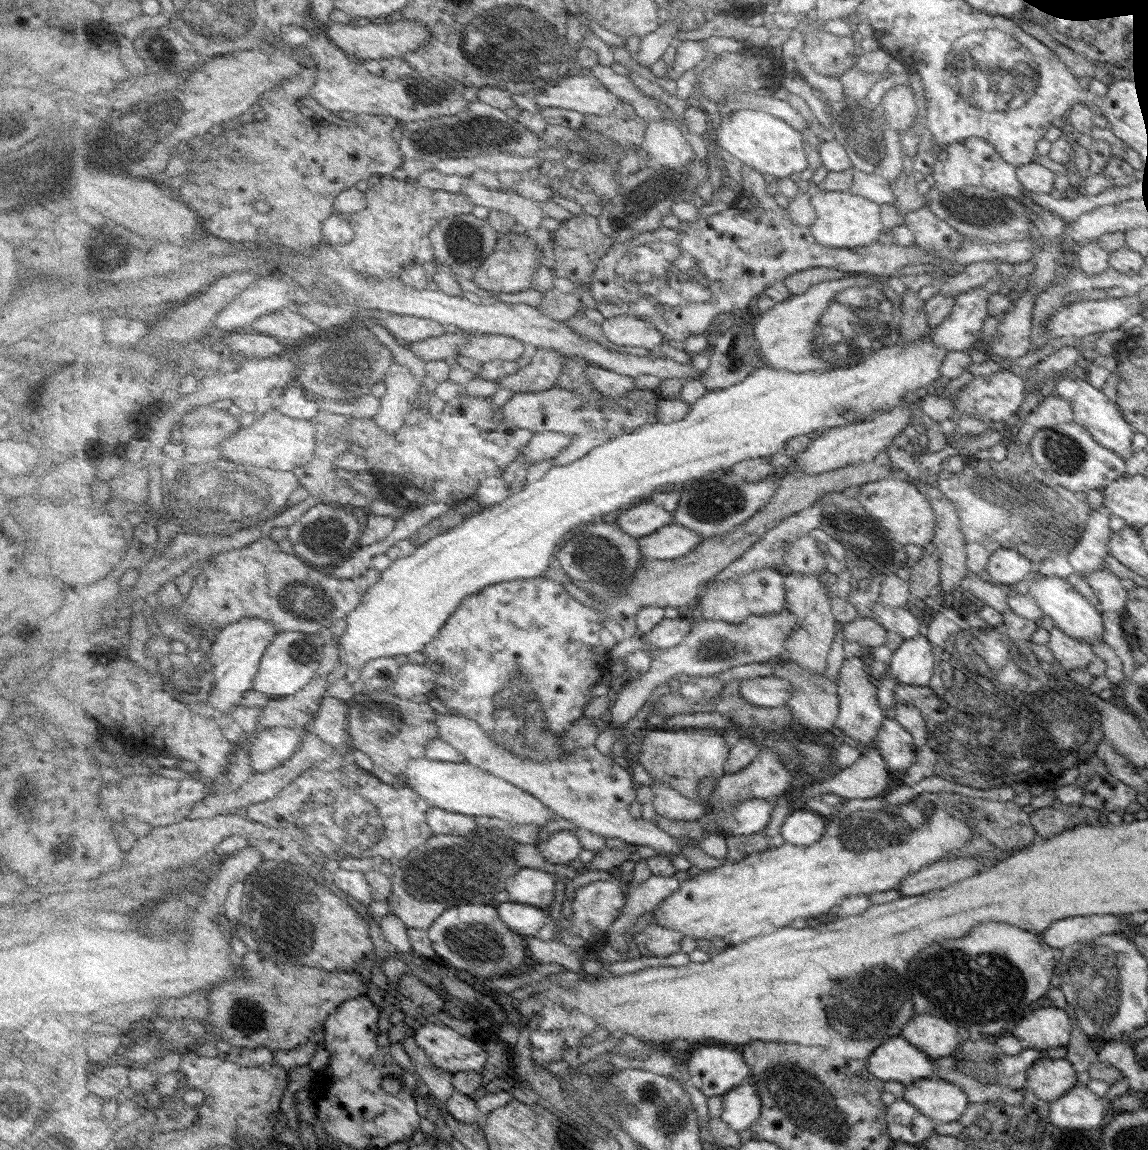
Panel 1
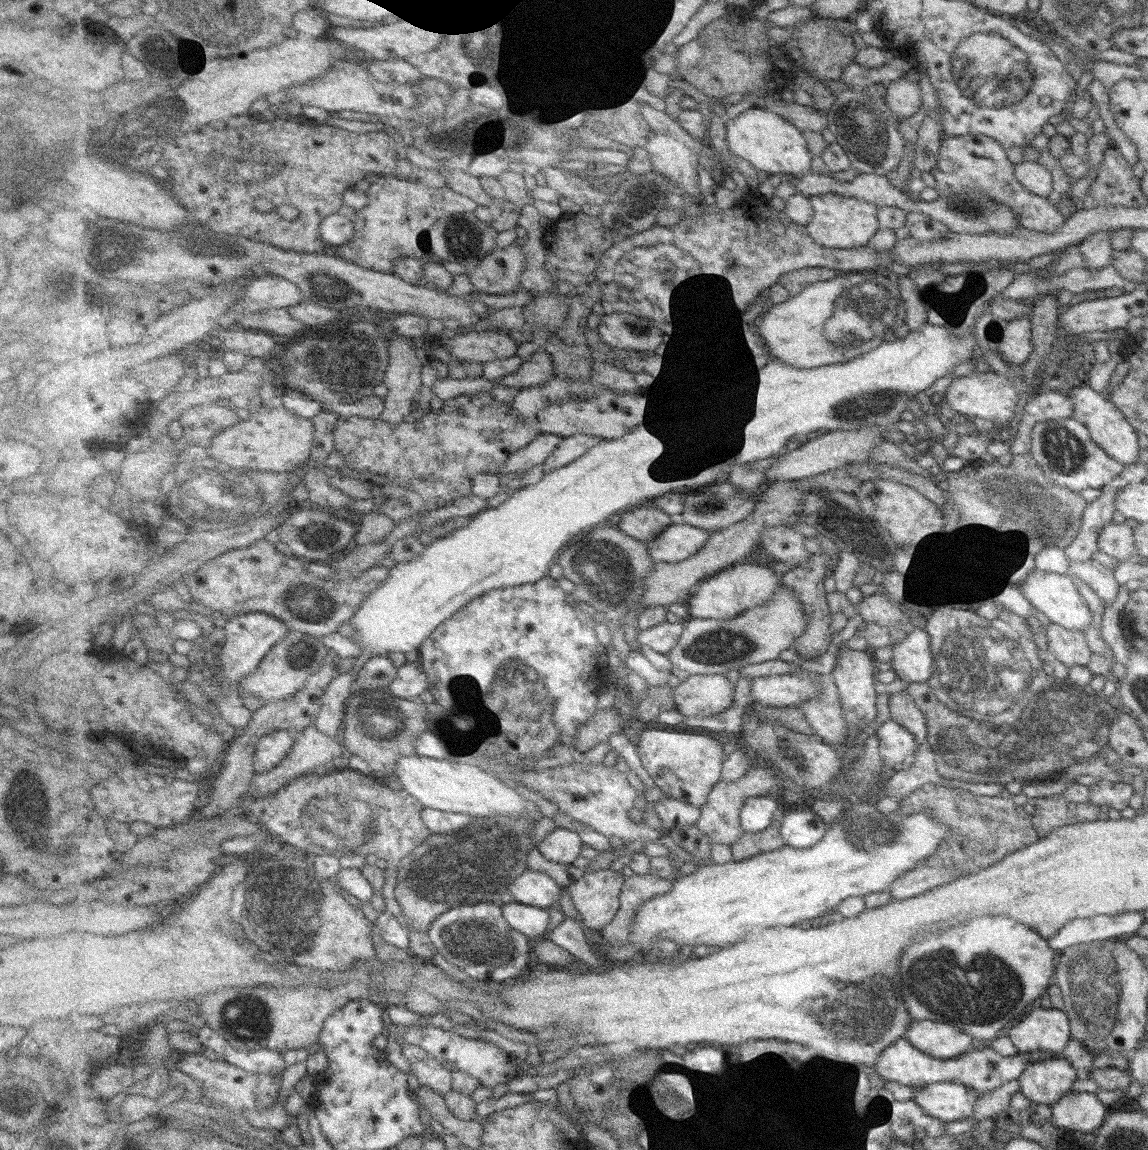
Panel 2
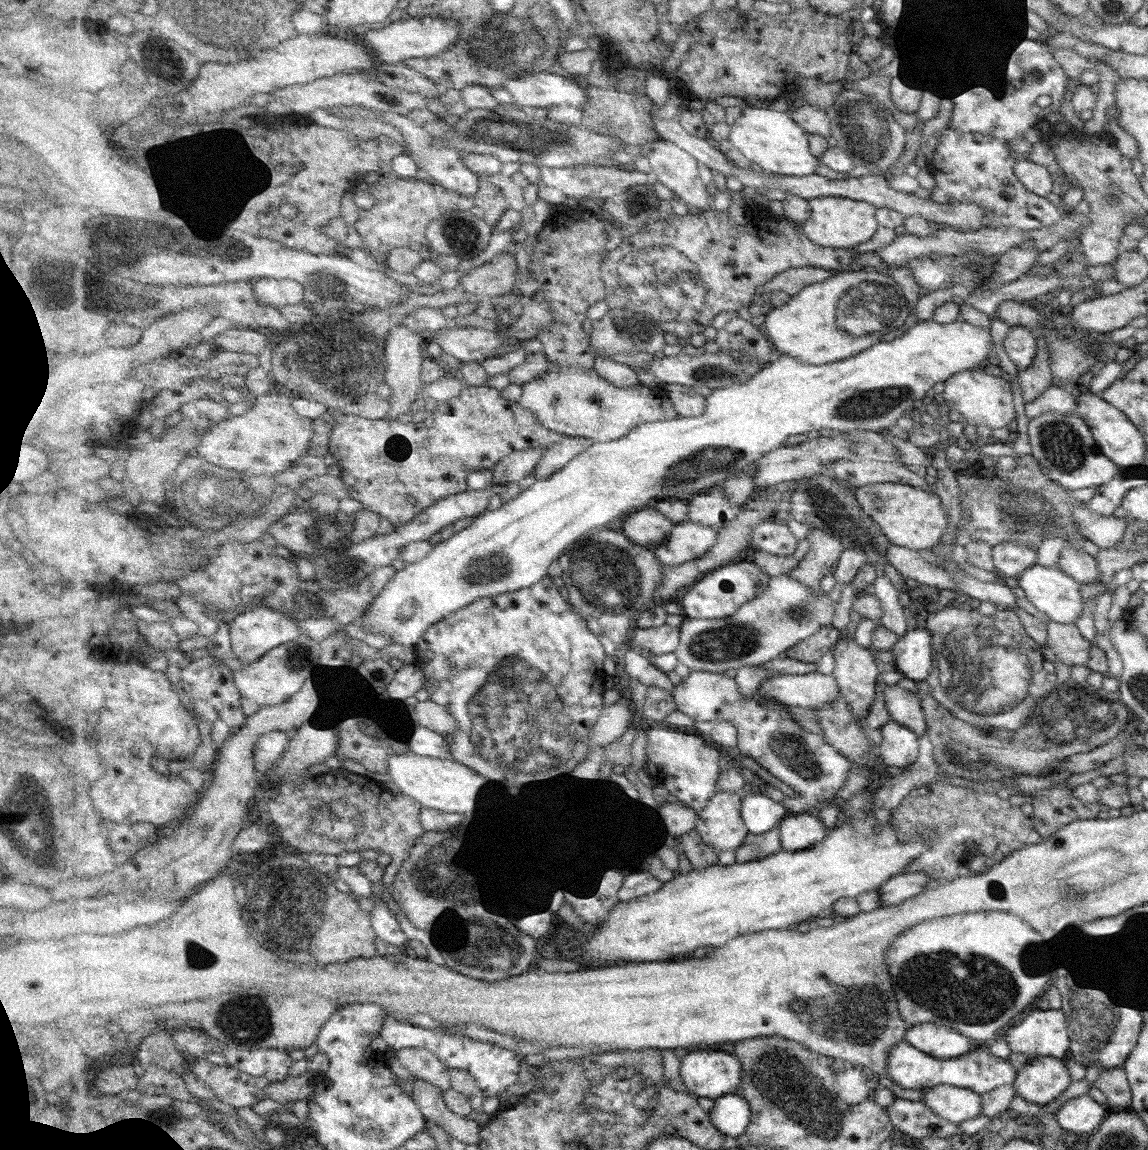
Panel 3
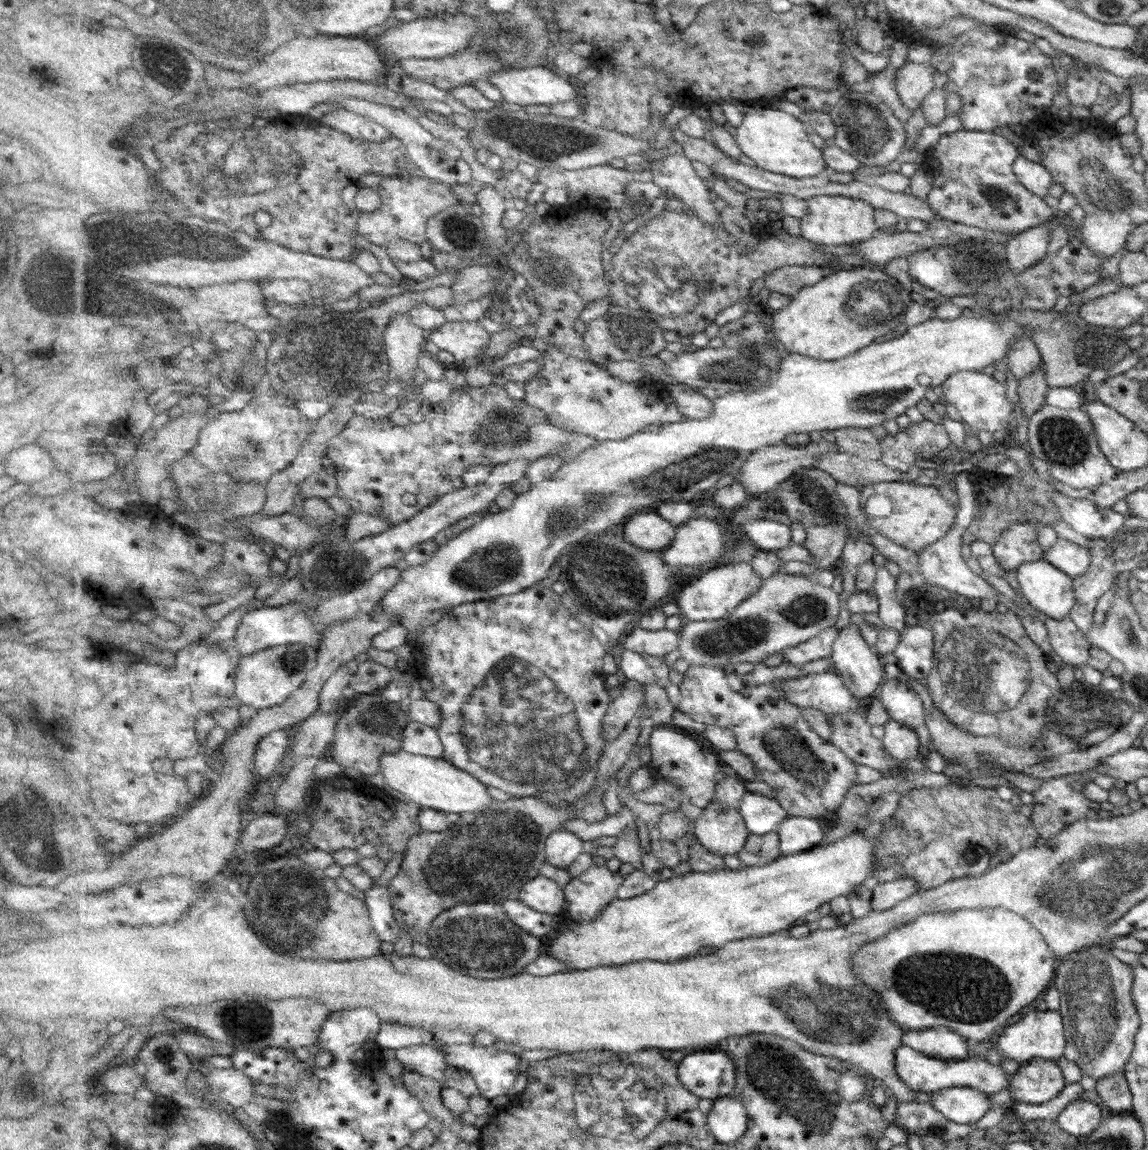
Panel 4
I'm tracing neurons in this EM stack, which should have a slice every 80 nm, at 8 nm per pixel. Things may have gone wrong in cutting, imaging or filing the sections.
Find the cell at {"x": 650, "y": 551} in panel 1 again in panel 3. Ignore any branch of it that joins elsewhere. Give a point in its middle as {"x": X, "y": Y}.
{"x": 690, "y": 541}

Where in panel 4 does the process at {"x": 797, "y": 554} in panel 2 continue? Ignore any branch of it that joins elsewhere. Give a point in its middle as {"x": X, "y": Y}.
{"x": 772, "y": 536}

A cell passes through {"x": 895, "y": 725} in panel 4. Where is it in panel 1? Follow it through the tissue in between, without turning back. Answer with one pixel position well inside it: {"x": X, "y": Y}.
{"x": 897, "y": 747}

